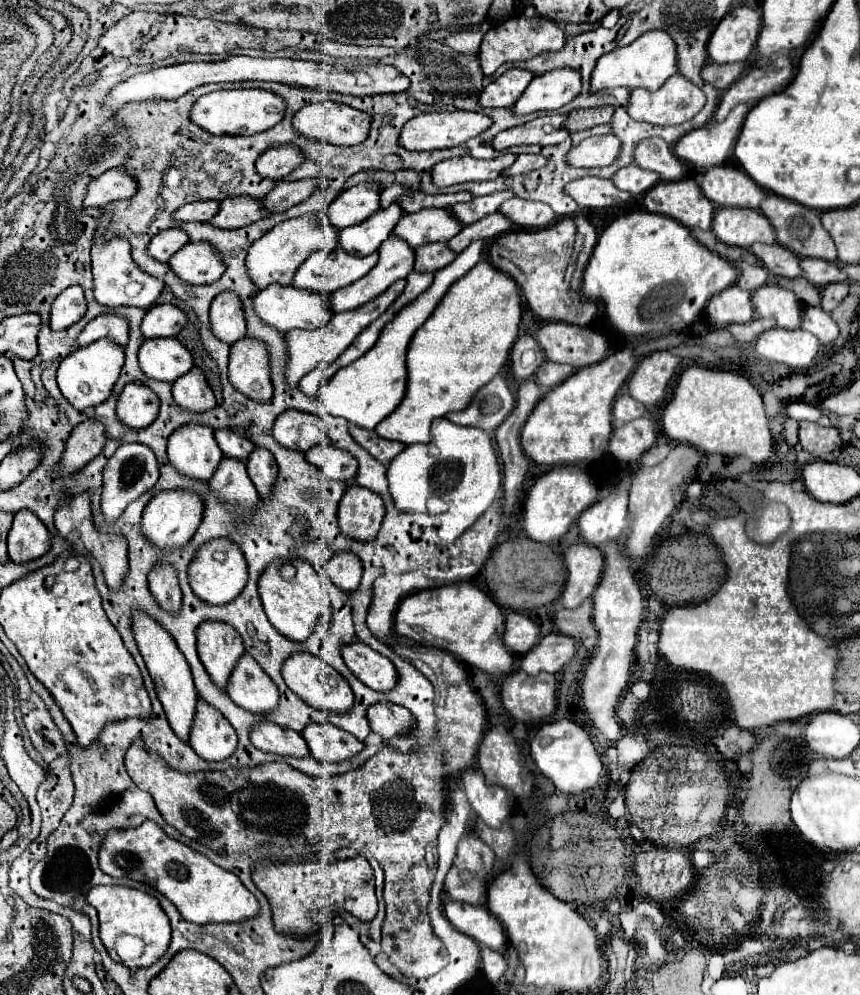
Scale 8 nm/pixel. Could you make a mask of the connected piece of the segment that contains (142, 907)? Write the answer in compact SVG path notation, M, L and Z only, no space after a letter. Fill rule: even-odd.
M95 886L89 890L85 900L93 908L97 908L99 934L101 934L101 940L103 940L107 952L111 954L114 961L125 964L130 971L134 972L140 967L151 966L167 950L167 946L171 942L171 926L169 926L167 914L163 912L163 908L159 906L159 900L153 894L147 894L137 888L129 888L129 886Z

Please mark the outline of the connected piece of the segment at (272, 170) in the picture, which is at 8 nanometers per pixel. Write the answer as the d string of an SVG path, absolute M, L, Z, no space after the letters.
M275 144L257 158L257 172L265 178L283 180L291 170L301 166L303 152L295 144Z

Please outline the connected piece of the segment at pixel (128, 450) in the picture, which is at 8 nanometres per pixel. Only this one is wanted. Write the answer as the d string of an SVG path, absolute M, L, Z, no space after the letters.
M121 444L115 454L109 458L105 470L103 470L103 494L101 494L101 508L105 518L117 520L125 506L133 500L137 500L145 490L151 490L159 478L159 462L153 454L153 450L145 444Z

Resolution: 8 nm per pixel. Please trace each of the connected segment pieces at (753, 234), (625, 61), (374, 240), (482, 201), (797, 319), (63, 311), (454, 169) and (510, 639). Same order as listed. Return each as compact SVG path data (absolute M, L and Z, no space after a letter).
M719 208L711 228L729 246L751 248L753 242L773 244L777 240L771 222L761 212L749 208Z
M649 30L641 34L635 42L615 48L603 54L597 60L597 66L591 76L591 92L599 92L605 88L629 86L629 88L649 88L659 90L667 78L677 74L677 44L665 30Z
M393 202L389 208L381 208L375 214L371 214L367 220L341 230L339 246L357 256L371 254L389 238L401 216L401 206Z
M501 190L501 192L493 192L487 196L477 196L471 202L463 202L463 204L455 204L453 206L453 214L463 222L463 224L473 224L477 220L481 220L483 216L497 212L499 206L513 198L513 190Z
M777 284L761 286L753 292L753 306L759 316L775 318L779 328L795 330L801 326L801 304L791 290Z
M69 286L53 302L51 328L53 330L65 330L65 328L73 326L85 312L87 312L87 302L85 302L83 288L81 286Z
M501 154L491 160L475 160L473 156L451 158L433 168L433 182L437 186L453 186L469 180L495 180L515 162L517 154Z
M509 612L503 634L503 644L507 646L507 650L517 656L523 656L537 642L539 642L539 628L535 626L535 622L519 612Z

